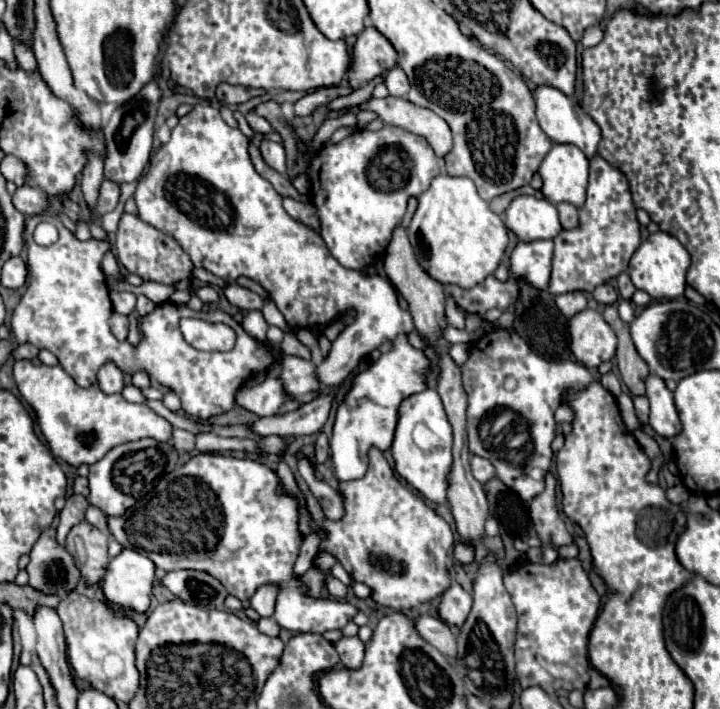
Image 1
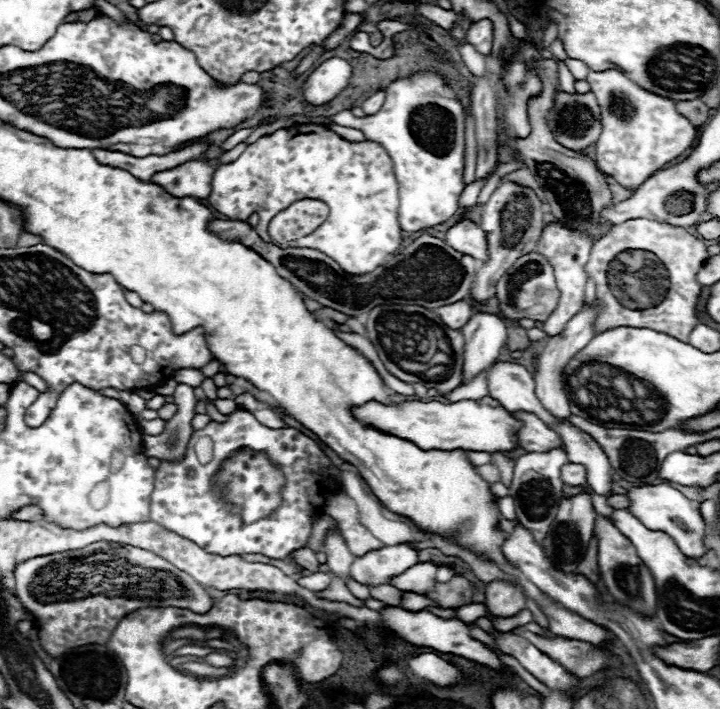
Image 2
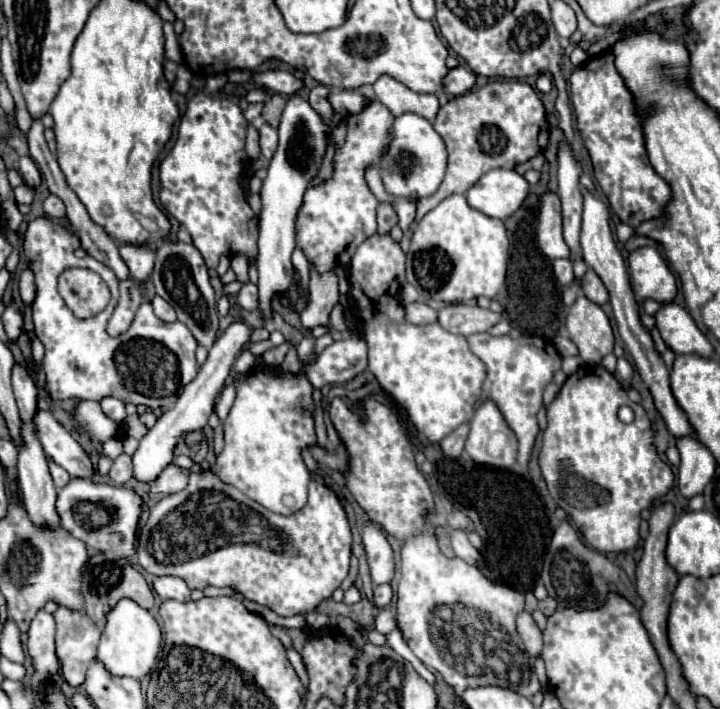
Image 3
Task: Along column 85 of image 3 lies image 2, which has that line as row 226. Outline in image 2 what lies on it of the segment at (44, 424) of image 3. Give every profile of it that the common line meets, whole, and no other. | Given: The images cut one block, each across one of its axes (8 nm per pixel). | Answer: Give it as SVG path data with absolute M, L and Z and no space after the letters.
M460 220L452 228L448 228L446 242L454 250L458 250L462 254L470 254L470 256L474 256L480 262L488 260L486 232L478 224L474 224L472 220Z

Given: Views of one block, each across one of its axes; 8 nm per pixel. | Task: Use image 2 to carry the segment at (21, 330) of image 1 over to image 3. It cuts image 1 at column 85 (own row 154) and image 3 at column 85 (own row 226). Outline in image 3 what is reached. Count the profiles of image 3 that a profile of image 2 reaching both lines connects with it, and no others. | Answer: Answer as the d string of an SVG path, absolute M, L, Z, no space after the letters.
M36 218L28 224L24 232L24 254L28 266L36 276L36 300L32 304L32 322L36 338L44 344L46 352L40 368L46 374L46 392L54 400L96 400L114 396L124 404L146 406L150 410L168 410L174 404L174 396L192 382L198 374L198 364L194 358L196 340L190 330L180 322L162 322L150 302L138 308L136 320L118 338L108 336L106 322L110 318L110 304L94 318L76 318L74 312L64 304L56 290L56 280L66 268L90 268L106 282L112 293L111 299L119 298L119 280L114 272L96 262L92 256L76 258L74 250L80 242L64 226L48 220Z

